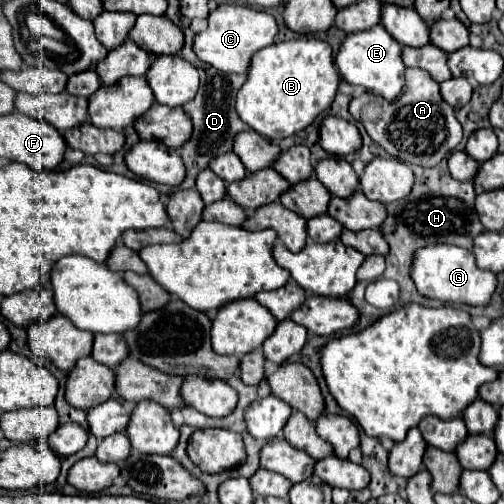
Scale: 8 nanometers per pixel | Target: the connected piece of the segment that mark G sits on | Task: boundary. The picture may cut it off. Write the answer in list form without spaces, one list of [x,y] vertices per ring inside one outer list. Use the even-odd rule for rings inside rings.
[[[429,244],[415,254],[411,276],[417,290],[433,300],[449,304],[469,304],[469,306],[487,306],[493,292],[497,290],[497,276],[489,270],[481,270],[473,254],[459,246],[449,244]]]

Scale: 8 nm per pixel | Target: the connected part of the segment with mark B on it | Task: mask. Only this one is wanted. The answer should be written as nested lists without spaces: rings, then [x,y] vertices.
[[[295,38],[259,50],[249,66],[247,82],[237,94],[241,120],[259,134],[283,140],[305,130],[331,106],[339,88],[333,48],[317,38]]]

